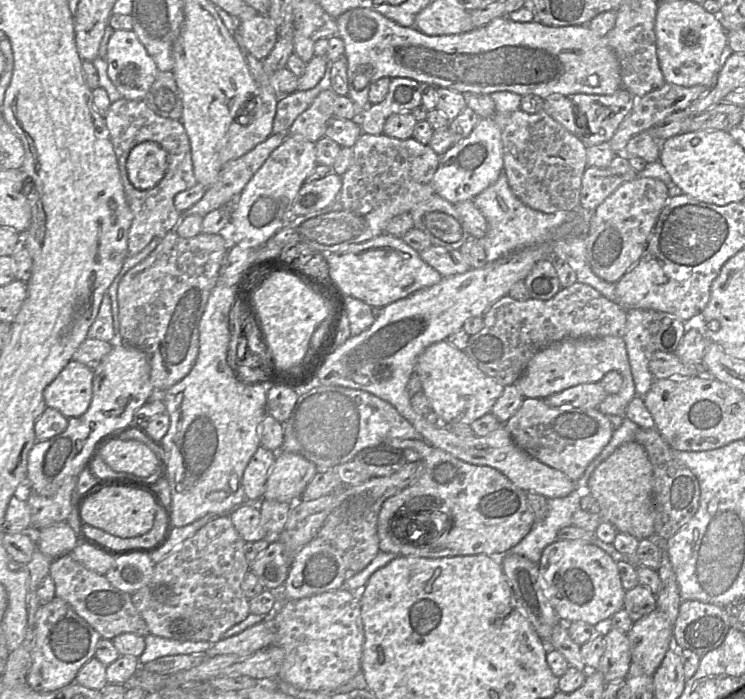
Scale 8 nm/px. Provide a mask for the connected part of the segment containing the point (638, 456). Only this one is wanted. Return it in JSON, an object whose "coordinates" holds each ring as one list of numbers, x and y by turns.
{"coordinates":[[626,442,602,461,589,477,585,493,592,495,600,505,602,520,611,523,618,532,630,534,639,540,656,538,653,467,640,444]]}

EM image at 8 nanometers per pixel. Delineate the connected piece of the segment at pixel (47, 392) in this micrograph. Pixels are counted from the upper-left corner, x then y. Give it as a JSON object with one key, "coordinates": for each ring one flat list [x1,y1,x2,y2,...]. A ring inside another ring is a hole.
{"coordinates":[[72,359,59,375,44,389,43,397,46,406,58,410,67,418,83,415,88,410,92,401,93,376,94,371,92,369]]}

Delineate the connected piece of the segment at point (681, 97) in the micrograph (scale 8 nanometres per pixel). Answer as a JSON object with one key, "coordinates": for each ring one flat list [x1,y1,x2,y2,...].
{"coordinates":[[665,82,661,88,637,98,632,110,624,118,615,134,608,142,613,151,616,153,616,156,624,154,627,143,631,138,664,121,672,113,684,110,695,100,707,93,709,89,710,88,702,85,685,87]]}

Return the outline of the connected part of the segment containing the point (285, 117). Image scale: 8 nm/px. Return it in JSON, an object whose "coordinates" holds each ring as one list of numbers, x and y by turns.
{"coordinates":[[327,61,325,73,315,87,305,91,295,91,287,96,279,96,273,121,273,135,287,132,295,119,313,103,318,94,331,88,332,64]]}

